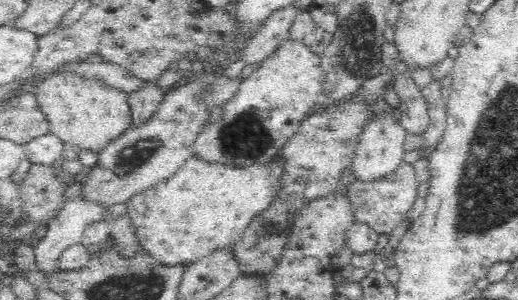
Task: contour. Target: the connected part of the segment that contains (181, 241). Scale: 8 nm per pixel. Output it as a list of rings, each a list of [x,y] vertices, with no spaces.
[[[194,154],[170,179],[138,191],[126,202],[139,245],[166,265],[193,262],[220,247],[232,248],[257,215],[266,211],[277,198],[282,189],[282,174],[282,157],[274,157],[274,161],[264,165],[238,167],[206,163]]]

